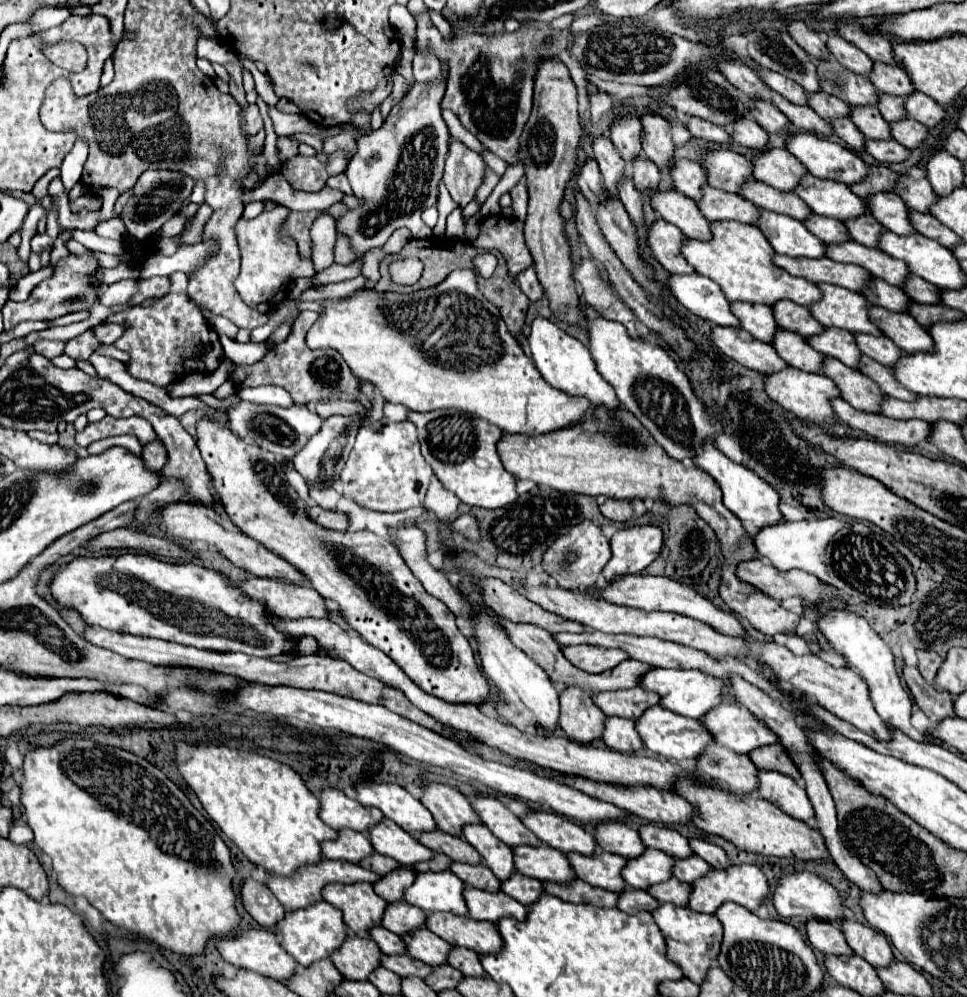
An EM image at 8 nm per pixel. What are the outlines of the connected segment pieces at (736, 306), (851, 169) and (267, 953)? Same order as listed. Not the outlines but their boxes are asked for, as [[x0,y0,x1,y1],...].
[[730,302,776,342],[786,132,868,184],[216,928,296,980]]

